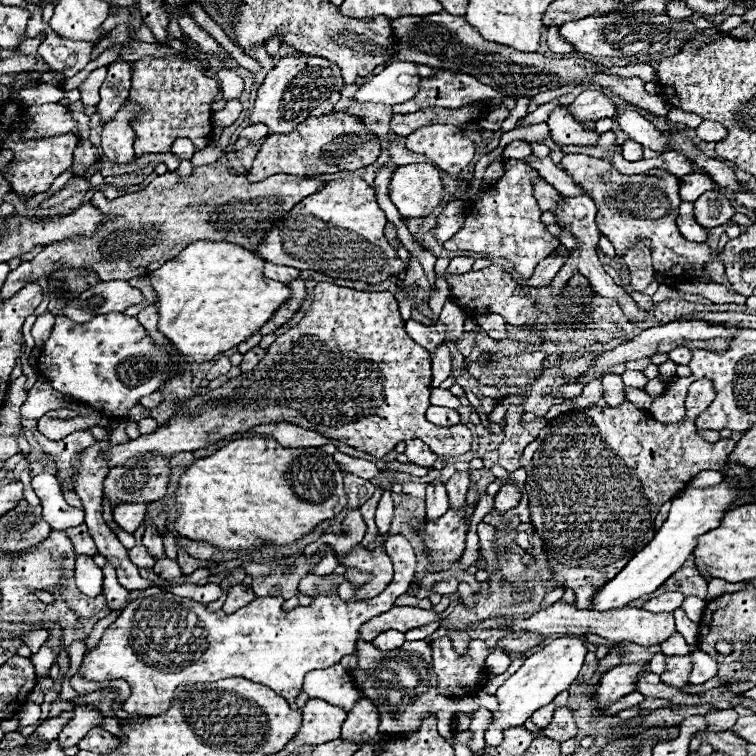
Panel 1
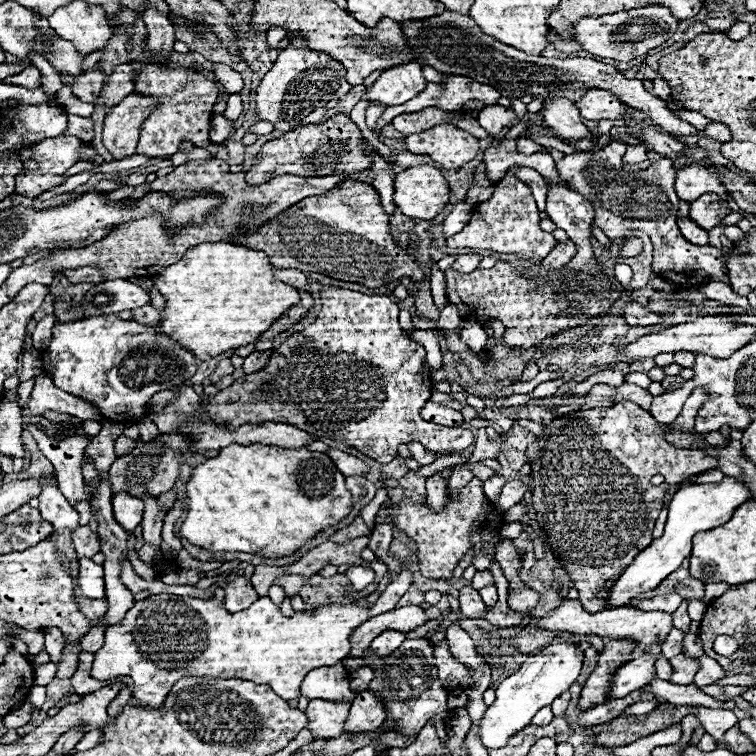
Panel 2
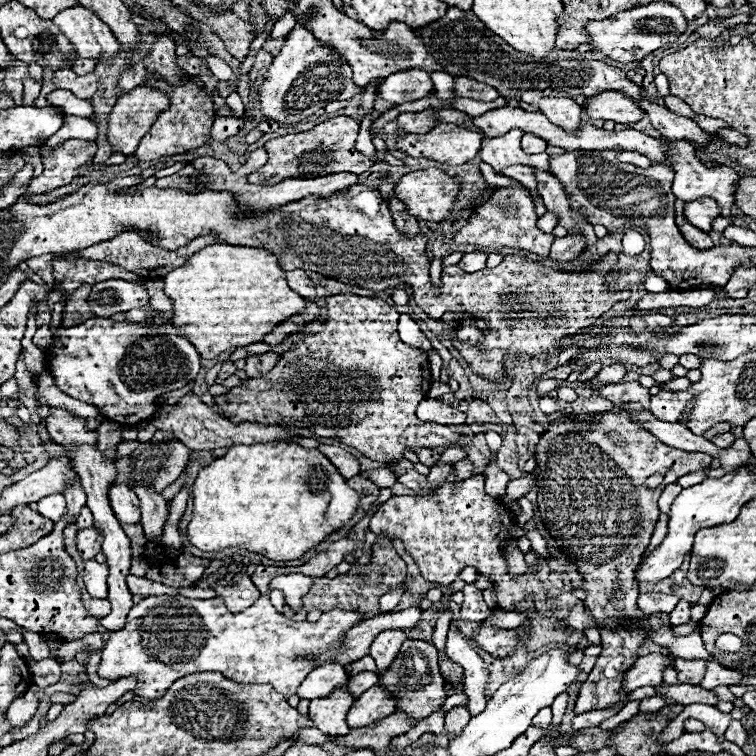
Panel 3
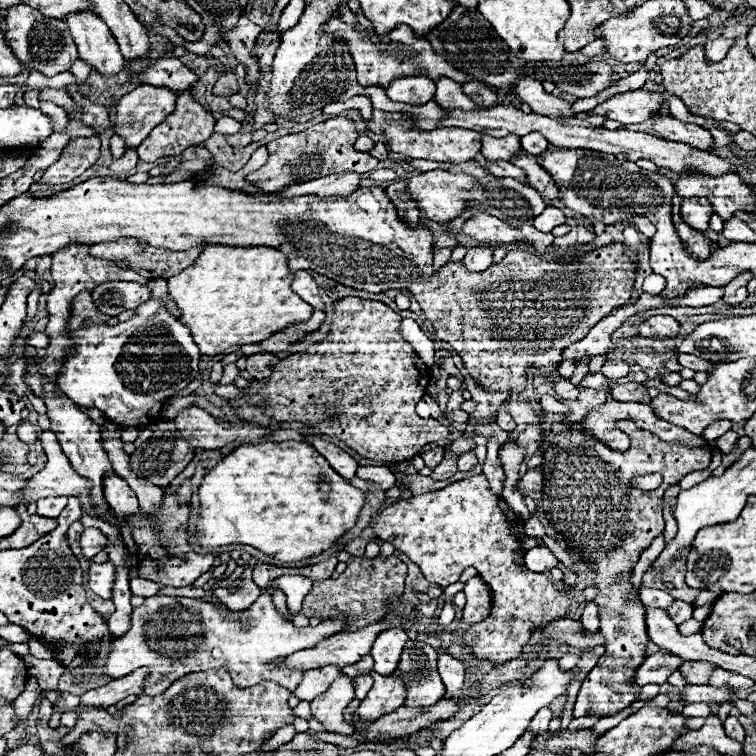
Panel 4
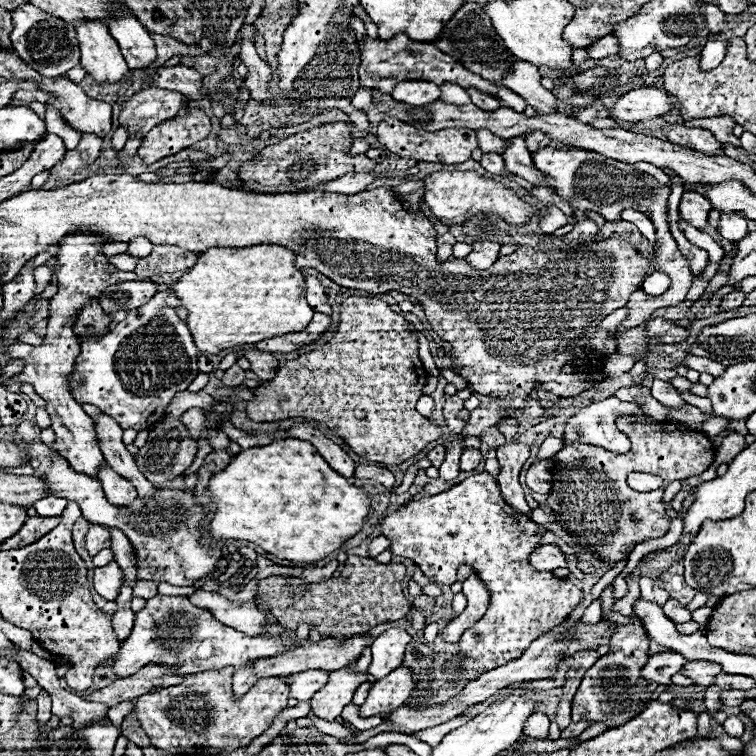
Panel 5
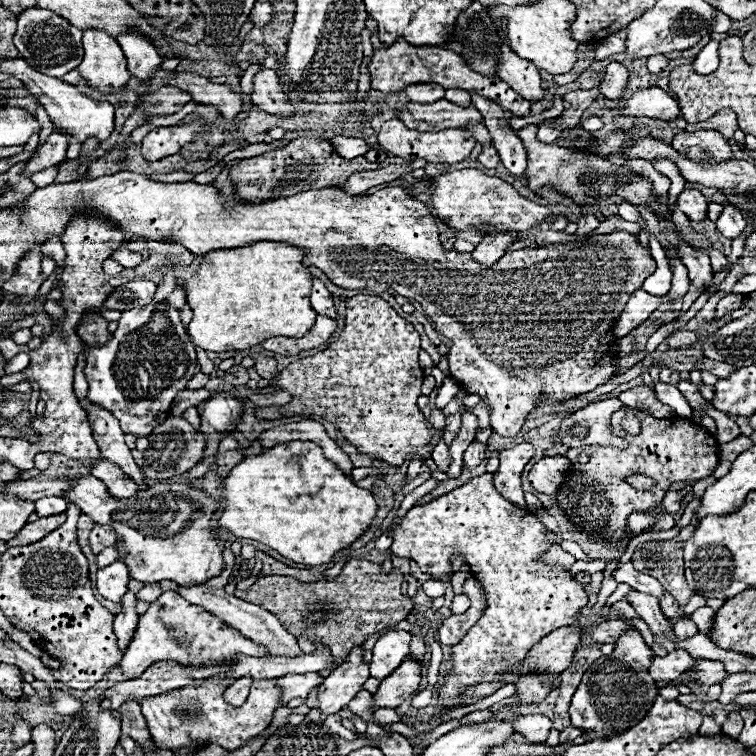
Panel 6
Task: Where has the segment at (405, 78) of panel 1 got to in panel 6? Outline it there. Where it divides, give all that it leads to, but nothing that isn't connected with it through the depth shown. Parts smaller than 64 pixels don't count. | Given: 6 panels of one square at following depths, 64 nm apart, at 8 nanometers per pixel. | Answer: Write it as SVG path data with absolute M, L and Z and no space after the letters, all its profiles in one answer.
M412 84L400 90L400 94L404 94L410 102L428 104L428 102L438 102L440 98L444 98L444 88L438 84Z

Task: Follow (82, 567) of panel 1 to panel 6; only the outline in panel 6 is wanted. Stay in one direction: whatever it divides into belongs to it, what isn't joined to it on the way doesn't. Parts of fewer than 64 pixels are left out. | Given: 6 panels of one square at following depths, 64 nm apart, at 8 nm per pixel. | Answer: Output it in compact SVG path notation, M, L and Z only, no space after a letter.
M116 560L106 568L100 568L96 578L96 588L106 600L120 602L120 598L128 590L128 568L120 560Z

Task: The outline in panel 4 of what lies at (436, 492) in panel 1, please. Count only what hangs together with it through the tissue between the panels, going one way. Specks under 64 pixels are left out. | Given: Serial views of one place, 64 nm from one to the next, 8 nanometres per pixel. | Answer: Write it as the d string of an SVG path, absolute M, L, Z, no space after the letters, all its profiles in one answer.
M444 456L444 460L434 468L432 472L432 480L446 480L448 476L454 476L456 474L456 456Z

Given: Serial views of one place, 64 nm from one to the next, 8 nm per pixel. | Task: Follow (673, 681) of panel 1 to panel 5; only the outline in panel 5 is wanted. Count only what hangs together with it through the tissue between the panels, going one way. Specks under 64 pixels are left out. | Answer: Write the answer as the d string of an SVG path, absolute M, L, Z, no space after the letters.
M696 660L696 662L688 662L686 666L682 666L682 674L692 678L694 684L698 686L712 686L712 678L716 678L716 674L720 674L722 666L714 664L714 662L704 662L704 660Z

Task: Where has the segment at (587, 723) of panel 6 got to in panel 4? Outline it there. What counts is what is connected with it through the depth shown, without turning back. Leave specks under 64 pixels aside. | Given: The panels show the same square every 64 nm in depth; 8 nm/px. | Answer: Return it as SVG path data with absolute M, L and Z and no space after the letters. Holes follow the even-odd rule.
M618 420L617 428L628 434L630 438L630 448L626 452L618 452L608 448L604 442L596 440L594 436L586 434L580 430L580 424L576 422L556 422L552 424L550 432L544 436L540 448L542 448L542 476L544 476L544 490L542 490L542 510L546 518L552 522L554 530L562 536L566 550L578 554L582 562L586 562L592 572L594 572L594 586L598 588L598 594L594 596L594 604L598 604L598 618L600 620L600 632L604 636L608 652L604 652L598 660L598 664L592 668L592 672L586 676L582 682L582 688L576 698L574 706L574 718L578 716L590 716L590 714L600 714L600 716L612 716L618 714L620 710L628 708L632 702L638 700L640 686L632 686L632 672L636 672L636 666L644 660L644 650L648 642L646 634L646 614L644 606L640 604L636 590L632 588L630 572L634 570L636 562L640 560L640 554L650 546L652 538L660 534L660 524L664 530L664 518L662 518L662 494L670 484L680 482L686 474L704 470L712 454L702 448L686 448L682 444L670 444L670 442L660 442L654 434L640 430L634 422L630 420ZM660 472L664 476L664 484L660 484L658 490L644 492L640 488L632 486L632 478L644 476L644 474L654 474Z

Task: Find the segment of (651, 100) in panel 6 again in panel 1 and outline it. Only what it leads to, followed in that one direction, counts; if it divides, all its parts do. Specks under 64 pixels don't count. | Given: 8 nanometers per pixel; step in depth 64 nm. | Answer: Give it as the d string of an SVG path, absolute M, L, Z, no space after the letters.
M586 90L568 106L568 112L578 122L596 122L600 118L612 118L616 114L616 106L602 92Z

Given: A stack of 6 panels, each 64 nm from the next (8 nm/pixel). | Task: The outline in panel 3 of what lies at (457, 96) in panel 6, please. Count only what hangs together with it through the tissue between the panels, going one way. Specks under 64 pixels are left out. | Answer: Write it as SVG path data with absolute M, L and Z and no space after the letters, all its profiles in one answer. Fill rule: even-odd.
M428 72L428 76L432 76L434 88L436 88L440 100L452 98L452 76L450 74L446 74L446 72ZM454 98L452 104L456 110L462 110L468 116L480 116L482 112L486 112L486 108L498 108L496 100L494 102L480 102L480 100L462 100L462 98Z

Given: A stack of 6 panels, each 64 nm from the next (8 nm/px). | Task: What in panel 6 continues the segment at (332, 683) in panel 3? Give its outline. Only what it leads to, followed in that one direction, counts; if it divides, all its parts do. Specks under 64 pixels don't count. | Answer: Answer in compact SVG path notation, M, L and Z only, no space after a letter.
M318 672L308 674L288 674L284 678L278 678L280 688L284 690L284 702L290 702L292 698L306 700L308 694L324 682L324 678Z

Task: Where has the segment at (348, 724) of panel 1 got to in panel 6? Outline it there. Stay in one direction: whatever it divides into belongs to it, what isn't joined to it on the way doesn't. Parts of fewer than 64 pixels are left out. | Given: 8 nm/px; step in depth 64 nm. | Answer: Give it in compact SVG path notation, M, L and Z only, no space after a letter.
M406 658L388 678L384 678L378 690L372 694L372 708L398 708L420 686L420 662Z

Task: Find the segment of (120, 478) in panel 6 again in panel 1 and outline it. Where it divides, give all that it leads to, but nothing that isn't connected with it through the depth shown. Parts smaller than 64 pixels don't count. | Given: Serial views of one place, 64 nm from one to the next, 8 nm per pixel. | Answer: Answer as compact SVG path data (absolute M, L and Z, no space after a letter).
M122 504L114 508L114 522L128 534L134 534L134 530L142 524L146 512L146 504Z

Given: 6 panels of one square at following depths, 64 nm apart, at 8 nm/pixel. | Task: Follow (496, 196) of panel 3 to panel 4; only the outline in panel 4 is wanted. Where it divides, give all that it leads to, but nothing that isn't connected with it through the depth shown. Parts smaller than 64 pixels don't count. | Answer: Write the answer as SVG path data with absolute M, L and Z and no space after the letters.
M476 214L470 220L466 220L460 234L468 236L476 242L484 242L484 244L510 244L516 240L524 240L530 246L534 246L538 254L546 254L548 248L552 246L554 236L538 232L534 228L532 220L534 220L534 216L526 214L522 224L514 226L492 214Z

